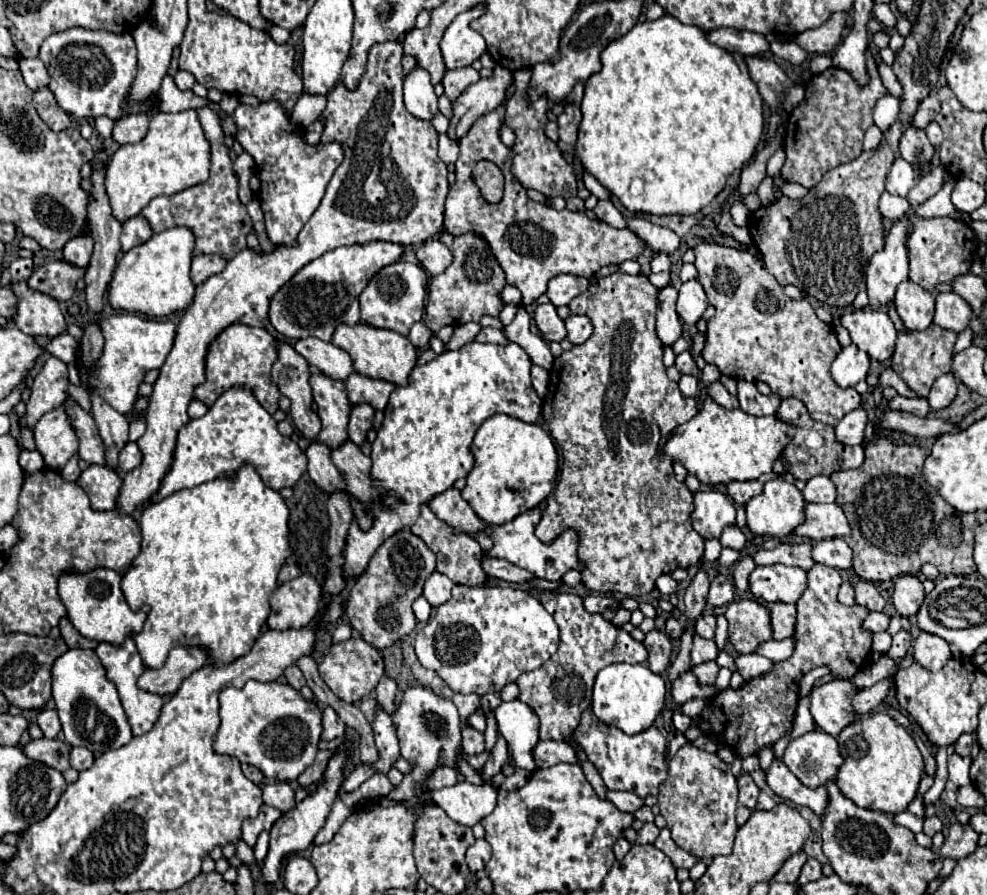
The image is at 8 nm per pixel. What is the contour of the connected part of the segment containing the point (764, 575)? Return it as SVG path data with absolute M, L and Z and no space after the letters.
M787 565L755 567L749 575L749 589L765 603L795 603L807 587L805 571Z

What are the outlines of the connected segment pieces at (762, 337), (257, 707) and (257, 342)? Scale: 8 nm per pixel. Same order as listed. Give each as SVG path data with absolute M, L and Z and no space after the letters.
M701 243L695 249L697 261L695 267L699 271L697 281L703 285L709 303L715 307L715 315L707 321L707 343L701 351L701 357L715 365L723 375L743 381L763 381L777 393L781 399L797 397L805 403L807 411L815 421L835 425L849 411L861 405L861 397L855 389L841 389L831 377L831 363L835 361L841 345L837 341L835 329L831 323L823 323L807 299L791 299L783 293L781 285L767 273L763 261L757 261L751 253L731 249L715 243Z
M251 679L243 689L225 687L219 695L219 705L221 727L213 741L215 753L257 767L271 781L295 781L313 765L321 737L321 711L315 703L305 703L293 687Z
M241 323L229 325L209 347L207 367L205 367L207 381L195 389L195 397L203 401L207 407L211 407L227 389L245 387L255 395L259 405L273 415L279 409L279 397L281 397L277 385L271 379L271 369L277 357L279 357L279 345L271 333Z

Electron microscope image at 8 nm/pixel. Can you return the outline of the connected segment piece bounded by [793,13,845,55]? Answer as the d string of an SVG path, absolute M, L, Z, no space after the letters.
M835 13L835 15L833 15L829 21L825 21L821 27L803 31L803 33L799 33L793 41L795 41L797 45L801 45L801 47L803 47L805 51L809 51L809 53L829 55L829 53L835 49L835 45L839 43L843 27L845 27L845 15Z

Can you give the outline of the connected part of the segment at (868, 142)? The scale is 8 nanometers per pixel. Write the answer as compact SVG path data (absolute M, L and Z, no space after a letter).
M877 125L869 127L869 129L867 129L867 133L865 133L863 149L865 149L865 151L873 151L873 149L877 149L877 147L879 147L879 143L881 143L881 139L883 139L883 131L881 131Z

